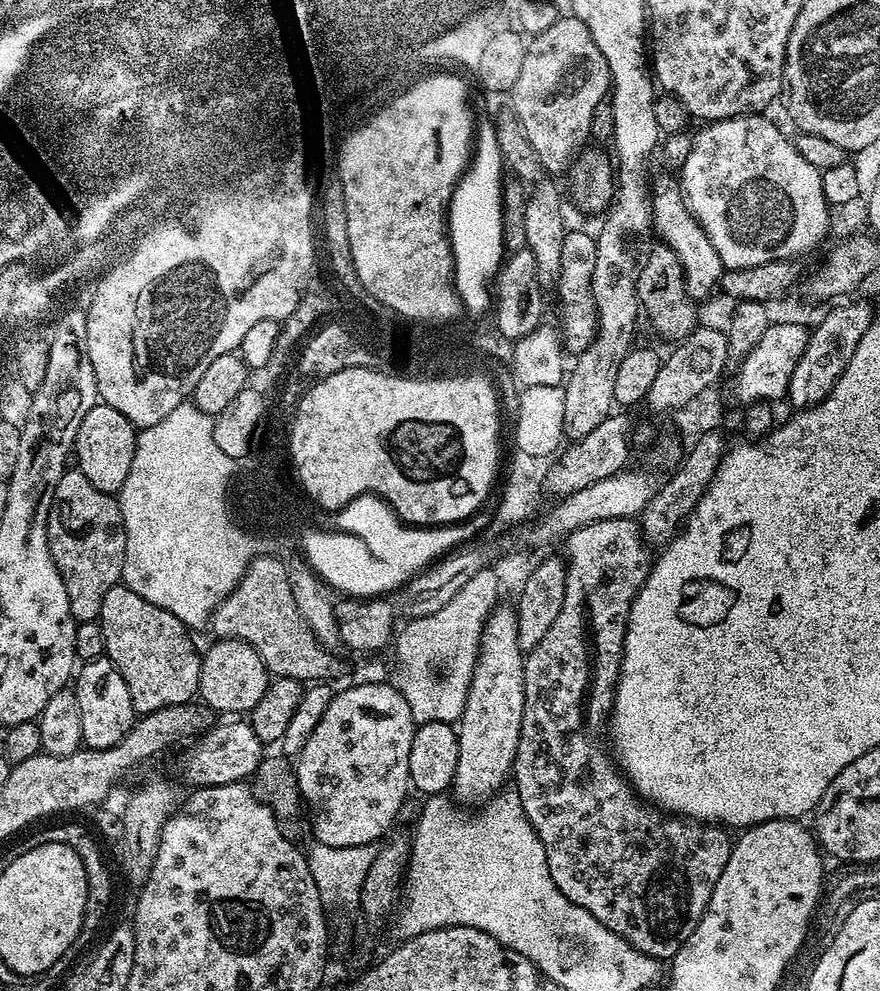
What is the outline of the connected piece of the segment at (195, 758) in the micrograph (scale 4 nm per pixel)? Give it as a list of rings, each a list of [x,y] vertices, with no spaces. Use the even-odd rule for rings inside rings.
[[[232,718],[229,724],[217,723],[207,732],[199,737],[193,743],[192,749],[184,756],[184,776],[192,783],[192,786],[207,786],[210,784],[238,784],[247,781],[249,777],[255,773],[256,767],[260,765],[261,760],[266,755],[265,745],[261,744],[260,739],[254,730],[251,723],[244,718]]]

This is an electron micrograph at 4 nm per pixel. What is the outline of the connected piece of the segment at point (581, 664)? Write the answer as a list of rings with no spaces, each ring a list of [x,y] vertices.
[[[635,519],[626,520],[599,520],[593,524],[586,524],[581,528],[569,533],[563,541],[562,546],[568,551],[567,566],[568,577],[566,578],[566,598],[562,602],[562,610],[558,610],[558,618],[554,618],[554,626],[546,630],[546,638],[538,642],[538,646],[527,649],[524,658],[524,713],[522,714],[522,730],[518,738],[518,750],[516,760],[512,763],[512,772],[516,784],[520,787],[518,798],[526,810],[526,818],[530,826],[538,834],[542,846],[546,850],[546,862],[550,866],[550,878],[554,878],[554,886],[562,890],[570,902],[582,906],[602,926],[606,926],[614,934],[623,936],[629,944],[632,944],[645,956],[653,956],[655,960],[661,962],[671,961],[673,956],[678,954],[678,950],[694,934],[698,922],[704,917],[704,911],[708,909],[710,898],[714,894],[714,886],[718,878],[722,878],[722,870],[726,870],[726,862],[730,862],[732,853],[733,837],[721,825],[706,824],[699,820],[681,818],[675,814],[669,814],[651,803],[640,799],[632,790],[631,784],[622,775],[619,767],[614,763],[613,757],[596,740],[591,740],[588,736],[596,736],[600,732],[600,727],[609,723],[612,715],[612,699],[616,697],[616,684],[620,680],[620,663],[624,657],[624,635],[628,625],[628,615],[630,606],[638,594],[638,590],[646,582],[648,571],[652,569],[654,563],[653,553],[646,543],[645,533],[636,525]]]

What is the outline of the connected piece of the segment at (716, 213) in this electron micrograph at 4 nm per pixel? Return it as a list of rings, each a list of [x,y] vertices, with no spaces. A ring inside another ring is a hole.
[[[745,114],[735,116],[732,120],[718,120],[701,128],[704,129],[698,134],[695,133],[692,149],[679,169],[681,172],[678,183],[689,208],[692,209],[693,216],[702,226],[702,230],[706,230],[706,238],[710,238],[714,250],[718,250],[718,258],[723,262],[725,269],[753,268],[759,264],[769,264],[772,260],[791,261],[796,258],[792,256],[800,256],[803,252],[810,251],[824,235],[829,235],[830,205],[826,194],[822,194],[822,173],[819,168],[810,166],[810,162],[806,162],[806,158],[802,158],[802,154],[796,149],[795,143],[791,139],[787,140],[784,137],[784,132],[778,125],[771,124],[764,117],[764,114]]]

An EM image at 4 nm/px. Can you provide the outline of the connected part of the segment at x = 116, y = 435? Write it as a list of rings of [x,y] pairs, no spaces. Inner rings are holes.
[[[98,402],[82,418],[82,426],[78,426],[74,445],[74,464],[98,490],[109,494],[119,493],[126,482],[126,474],[130,474],[130,462],[134,462],[134,450],[138,432],[114,406]]]

